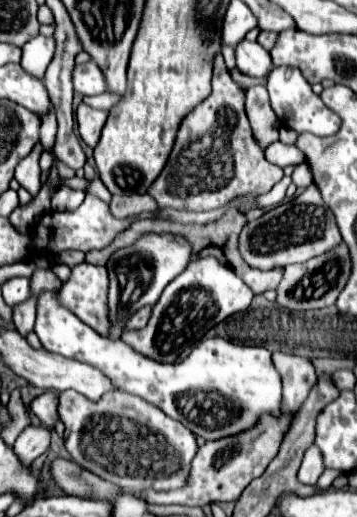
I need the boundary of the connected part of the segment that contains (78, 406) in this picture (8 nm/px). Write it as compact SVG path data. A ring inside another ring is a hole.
M73 390L61 392L59 396L59 416L65 424L65 448L71 454L73 462L91 474L131 492L141 492L147 488L153 490L173 490L185 486L187 470L191 466L193 456L197 454L195 434L187 430L181 422L165 416L159 408L149 406L143 398L127 394L127 392L111 392L99 398L97 402L83 398L83 394L75 394Z

